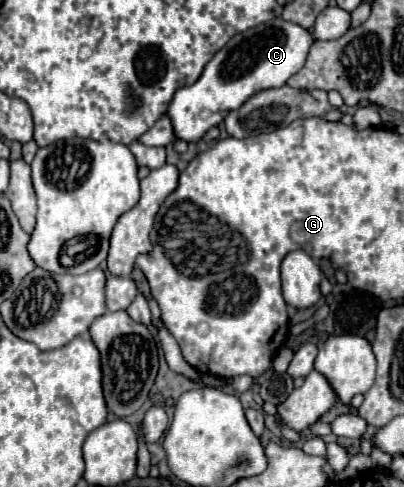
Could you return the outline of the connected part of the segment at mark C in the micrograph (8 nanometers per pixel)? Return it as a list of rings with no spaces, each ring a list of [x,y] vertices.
[[[274,18],[252,30],[236,34],[204,68],[196,84],[176,90],[168,114],[174,122],[178,140],[196,142],[206,130],[218,126],[230,110],[238,110],[252,94],[268,88],[280,88],[306,62],[314,36],[308,28]]]

